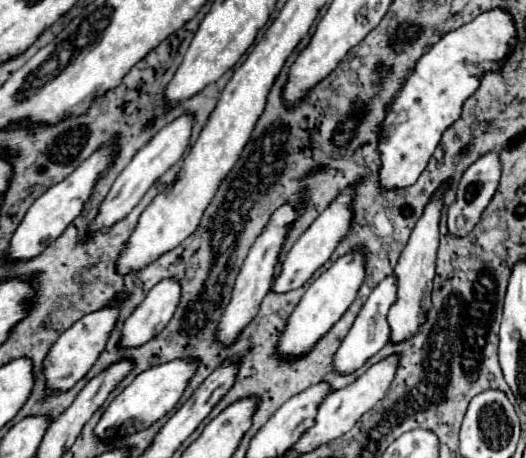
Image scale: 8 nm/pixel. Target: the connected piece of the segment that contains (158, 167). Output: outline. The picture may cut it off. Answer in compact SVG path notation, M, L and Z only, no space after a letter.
M184 113L182 117L174 119L164 129L160 129L144 147L140 147L136 151L136 155L132 157L130 165L118 175L118 179L114 181L108 197L102 201L100 211L98 211L98 217L92 223L92 227L90 227L92 231L114 225L116 221L120 221L122 217L126 217L138 205L138 201L154 185L154 181L162 173L166 173L170 169L170 165L174 165L176 161L180 161L180 155L184 155L184 151L188 147L188 141L190 141L190 135L192 135L192 127L194 127L194 117L190 117L190 113Z

